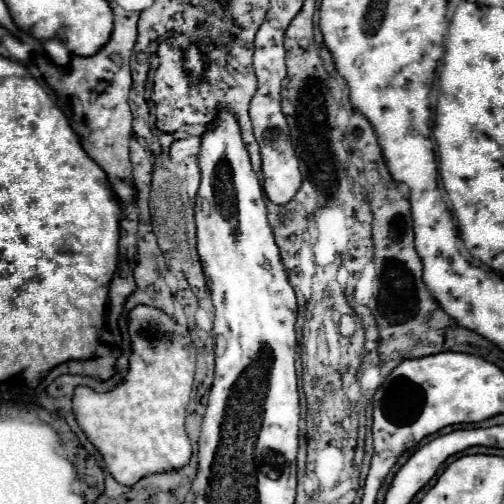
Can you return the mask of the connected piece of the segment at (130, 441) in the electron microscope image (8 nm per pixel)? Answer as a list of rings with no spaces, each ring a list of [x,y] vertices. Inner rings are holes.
[[[140,305],[132,309],[128,317],[128,331],[132,337],[132,357],[124,383],[108,393],[94,393],[88,387],[76,387],[72,403],[80,429],[102,455],[106,469],[120,485],[132,487],[146,475],[176,471],[186,467],[190,461],[190,439],[184,431],[184,419],[194,383],[196,351],[190,343],[188,329],[180,327],[172,317],[156,307]]]

